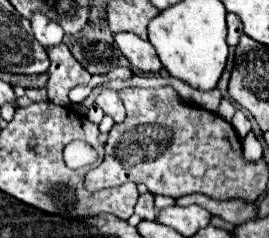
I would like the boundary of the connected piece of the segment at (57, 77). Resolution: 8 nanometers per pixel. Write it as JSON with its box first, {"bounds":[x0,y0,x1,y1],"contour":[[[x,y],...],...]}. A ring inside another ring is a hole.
{"bounds":[46,44,90,106],"contour":[[[58,44],[54,48],[46,48],[48,58],[50,58],[50,68],[48,68],[48,98],[58,104],[58,106],[68,106],[68,92],[74,86],[88,84],[90,74],[70,56],[70,50],[66,44]]]}

